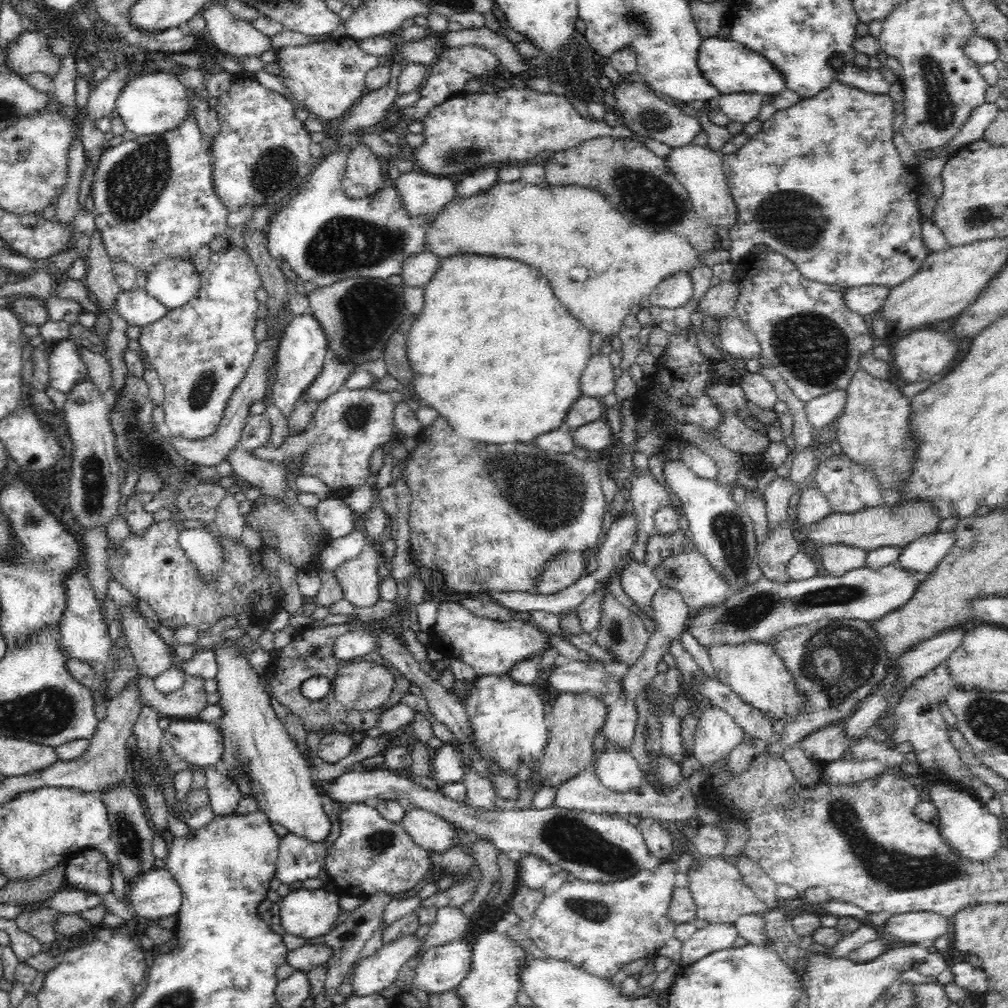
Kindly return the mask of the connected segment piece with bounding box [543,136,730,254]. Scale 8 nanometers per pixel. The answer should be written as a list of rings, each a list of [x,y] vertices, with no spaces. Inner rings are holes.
[[[606,136],[585,139],[580,145],[554,153],[543,163],[547,184],[572,184],[597,191],[613,208],[643,229],[683,233],[702,254],[716,248],[716,244],[720,244],[719,250],[729,250],[730,239],[716,238],[713,227],[699,218],[688,191],[666,169],[666,158],[655,156],[638,141]]]

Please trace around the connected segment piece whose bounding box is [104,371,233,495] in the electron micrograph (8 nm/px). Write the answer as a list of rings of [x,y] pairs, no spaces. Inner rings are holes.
[[[128,371],[117,399],[113,398],[113,393],[114,387],[110,387],[104,397],[108,399],[111,406],[110,421],[111,427],[115,431],[117,456],[122,458],[121,462],[125,462],[128,470],[134,470],[138,474],[142,474],[146,470],[157,470],[159,478],[164,480],[161,490],[175,488],[179,495],[194,488],[194,486],[198,486],[198,484],[202,484],[202,482],[212,480],[216,483],[218,478],[233,476],[232,467],[227,460],[214,466],[198,465],[186,461],[186,458],[176,451],[176,447],[170,444],[170,441],[152,425],[151,420],[155,405],[150,398],[147,381],[140,380]]]

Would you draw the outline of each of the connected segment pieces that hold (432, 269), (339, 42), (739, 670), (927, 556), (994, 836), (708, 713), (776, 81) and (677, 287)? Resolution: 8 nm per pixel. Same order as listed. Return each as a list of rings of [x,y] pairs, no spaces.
[[[429,251],[412,255],[404,263],[403,271],[399,274],[403,280],[402,287],[404,289],[408,288],[408,286],[423,287],[436,274],[440,262],[442,262],[442,259]]]
[[[335,39],[305,45],[285,46],[277,51],[280,78],[287,84],[288,96],[300,104],[309,114],[314,114],[322,124],[340,119],[366,93],[365,76],[372,68],[385,61],[373,54],[364,52],[356,40]]]
[[[744,640],[740,644],[712,644],[706,646],[715,678],[730,687],[746,704],[767,712],[772,718],[789,722],[801,711],[805,699],[797,690],[793,675],[786,669],[784,661],[775,649],[764,642]]]
[[[954,531],[925,534],[903,547],[896,564],[920,573],[932,572],[955,545]]]
[[[928,784],[928,794],[930,801],[934,803],[938,814],[936,825],[940,828],[940,833],[954,849],[960,851],[960,855],[970,857],[971,860],[989,859],[1000,845],[1000,835],[1004,828],[1002,817],[994,816],[988,812],[985,806],[978,802],[978,797],[966,789],[956,788],[956,784]]]
[[[711,705],[698,717],[693,756],[703,765],[726,759],[746,734],[733,716],[718,705]]]
[[[716,36],[703,39],[699,46],[698,65],[703,75],[724,95],[732,93],[777,95],[787,88],[783,73],[767,57],[744,48],[731,38],[720,39]]]
[[[678,272],[664,279],[649,296],[652,305],[658,308],[680,308],[690,302],[693,282],[688,273]]]

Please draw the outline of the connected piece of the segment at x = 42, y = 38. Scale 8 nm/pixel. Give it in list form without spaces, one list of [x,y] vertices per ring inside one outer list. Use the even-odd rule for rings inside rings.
[[[26,30],[8,44],[4,58],[6,62],[4,62],[3,69],[26,78],[32,72],[43,72],[54,79],[62,64],[62,56],[57,56],[50,51],[50,36],[44,32]]]

